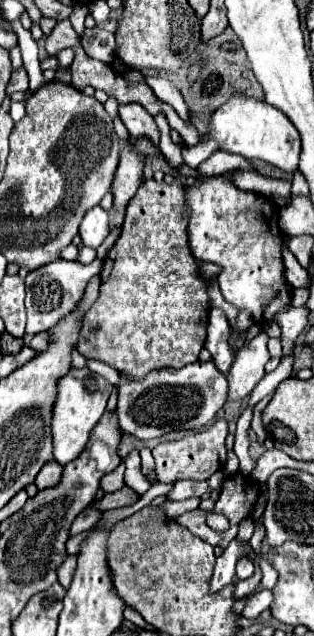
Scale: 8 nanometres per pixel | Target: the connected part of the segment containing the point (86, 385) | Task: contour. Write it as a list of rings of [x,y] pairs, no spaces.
[[[72,367],[70,373],[58,381],[58,395],[52,407],[52,441],[54,441],[54,459],[60,465],[66,465],[68,461],[76,459],[82,453],[90,437],[90,431],[100,421],[106,409],[110,393],[112,385],[98,373],[92,373],[88,367],[84,369]]]

